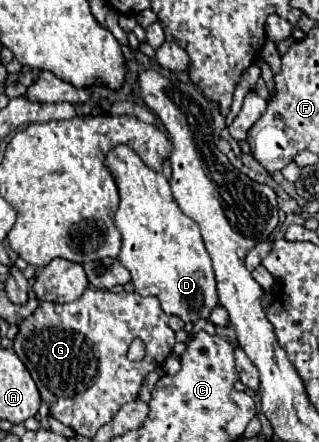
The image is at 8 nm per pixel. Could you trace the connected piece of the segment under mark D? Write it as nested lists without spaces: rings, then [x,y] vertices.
[[[126,144],[112,148],[104,164],[120,192],[120,206],[114,214],[114,224],[122,236],[118,260],[130,270],[136,292],[156,296],[166,314],[180,316],[186,324],[208,318],[212,308],[218,306],[212,262],[198,224],[178,208],[168,178],[148,168]]]

